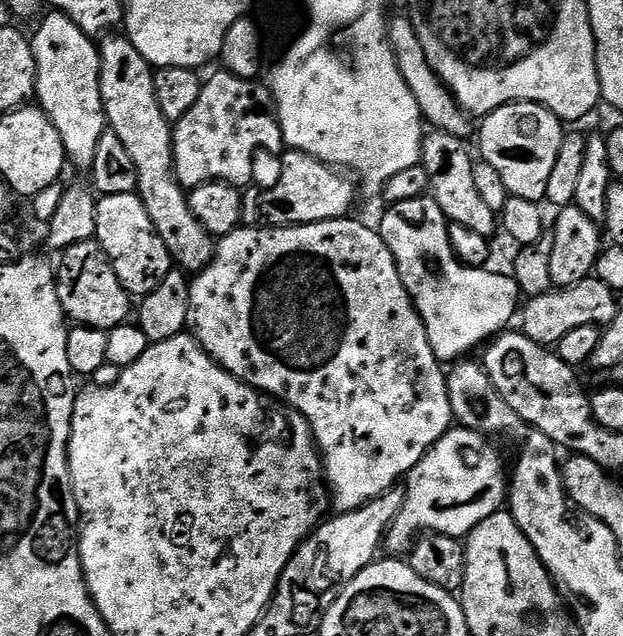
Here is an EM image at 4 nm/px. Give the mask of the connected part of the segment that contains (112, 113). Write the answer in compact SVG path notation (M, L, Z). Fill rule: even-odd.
M111 32L101 39L100 51L102 59L99 78L100 96L103 97L106 120L109 129L113 130L116 136L120 136L128 156L132 156L132 164L136 164L138 177L136 193L141 198L148 216L152 216L152 224L156 232L160 232L160 240L164 240L173 265L186 272L200 271L213 260L216 242L200 224L200 220L192 216L186 203L187 191L179 184L178 177L174 174L174 135L172 124L164 116L164 112L160 112L160 104L156 104L155 67L151 66L148 60L144 60L144 56L140 56L140 52L129 38L118 32Z

